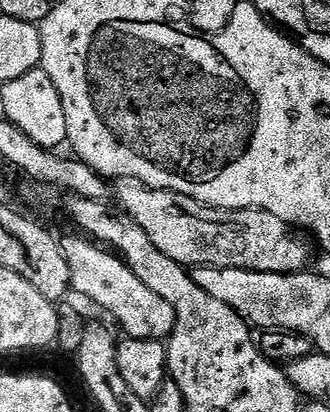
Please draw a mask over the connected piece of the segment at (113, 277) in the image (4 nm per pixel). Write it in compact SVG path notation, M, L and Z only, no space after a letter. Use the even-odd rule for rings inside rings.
M75 236L62 241L64 259L70 269L71 288L75 292L77 289L82 296L89 297L98 308L105 309L128 332L129 338L137 341L164 341L171 337L172 329L176 326L176 316L170 305L164 299L158 299L158 295L154 295L154 291L150 291L150 287L146 287L146 283L142 283L142 279L135 277L115 253L91 240Z

